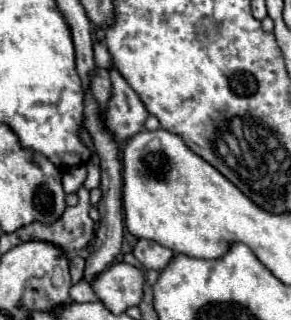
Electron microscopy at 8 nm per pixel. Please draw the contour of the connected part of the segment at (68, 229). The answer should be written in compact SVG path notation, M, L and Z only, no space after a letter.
M80 188L78 198L80 202L76 206L66 206L64 214L56 222L52 224L32 222L28 226L18 228L16 242L26 242L26 240L36 238L36 240L46 240L46 242L56 242L56 246L62 246L68 252L84 248L94 236L94 222L88 216L90 192L86 188Z

